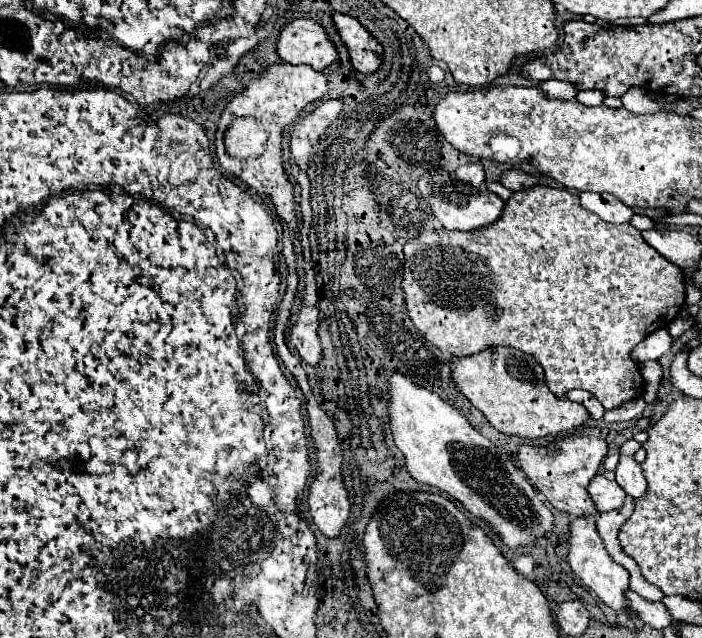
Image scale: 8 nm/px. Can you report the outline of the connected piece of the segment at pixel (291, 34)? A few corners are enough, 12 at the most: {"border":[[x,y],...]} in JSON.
{"border":[[296,18],[280,30],[276,54],[324,70],[338,60],[324,28]]}

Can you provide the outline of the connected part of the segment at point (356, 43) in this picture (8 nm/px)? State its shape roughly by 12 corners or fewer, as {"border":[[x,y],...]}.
{"border":[[340,12],[332,22],[350,64],[376,72],[382,46],[356,18]]}

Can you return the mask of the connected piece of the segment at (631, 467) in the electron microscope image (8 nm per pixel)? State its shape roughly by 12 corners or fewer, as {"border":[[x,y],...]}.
{"border":[[636,440],[620,446],[616,482],[632,498],[646,494],[646,478],[634,452],[642,448]]}

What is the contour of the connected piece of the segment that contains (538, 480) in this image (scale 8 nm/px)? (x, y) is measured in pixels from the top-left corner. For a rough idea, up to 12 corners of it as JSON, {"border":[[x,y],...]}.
{"border":[[520,444],[516,460],[552,508],[598,516],[588,496],[608,444]]}

